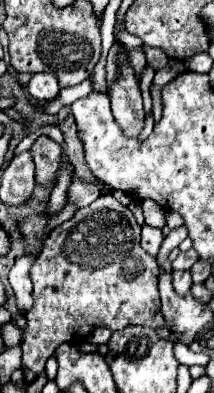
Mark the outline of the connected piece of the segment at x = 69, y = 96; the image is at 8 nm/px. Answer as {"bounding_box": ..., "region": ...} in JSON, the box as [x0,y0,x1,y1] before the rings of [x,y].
{"bounding_box":[41,78,93,115],"region":[[[90,78],[75,86],[61,89],[59,95],[48,105],[41,107],[47,114],[57,115],[60,108],[65,105],[71,105],[76,100],[86,97],[93,88]]]}

